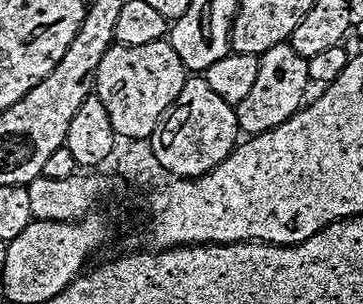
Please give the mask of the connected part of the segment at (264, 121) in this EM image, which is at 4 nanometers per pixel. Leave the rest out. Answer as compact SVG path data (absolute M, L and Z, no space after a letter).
M290 43L269 47L269 51L258 54L258 59L257 79L253 82L253 88L249 90L249 95L245 95L245 99L241 99L241 103L234 105L235 118L243 135L264 133L273 127L281 127L281 123L303 108L303 96L309 88L307 58L297 55Z

